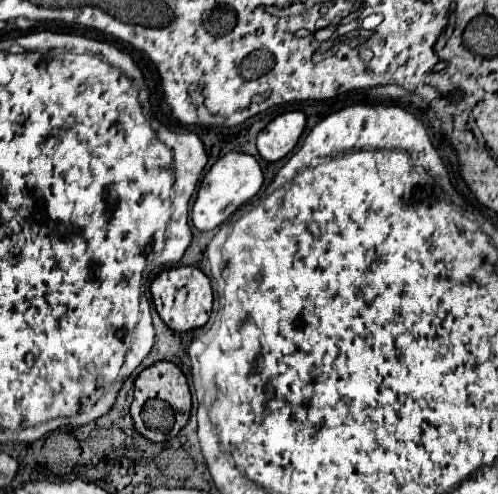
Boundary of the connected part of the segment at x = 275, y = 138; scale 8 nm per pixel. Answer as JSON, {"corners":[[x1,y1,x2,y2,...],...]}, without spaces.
{"corners":[[289,111,275,117,259,135,257,149,259,155,267,161,279,161,297,145,305,129,303,111]]}

